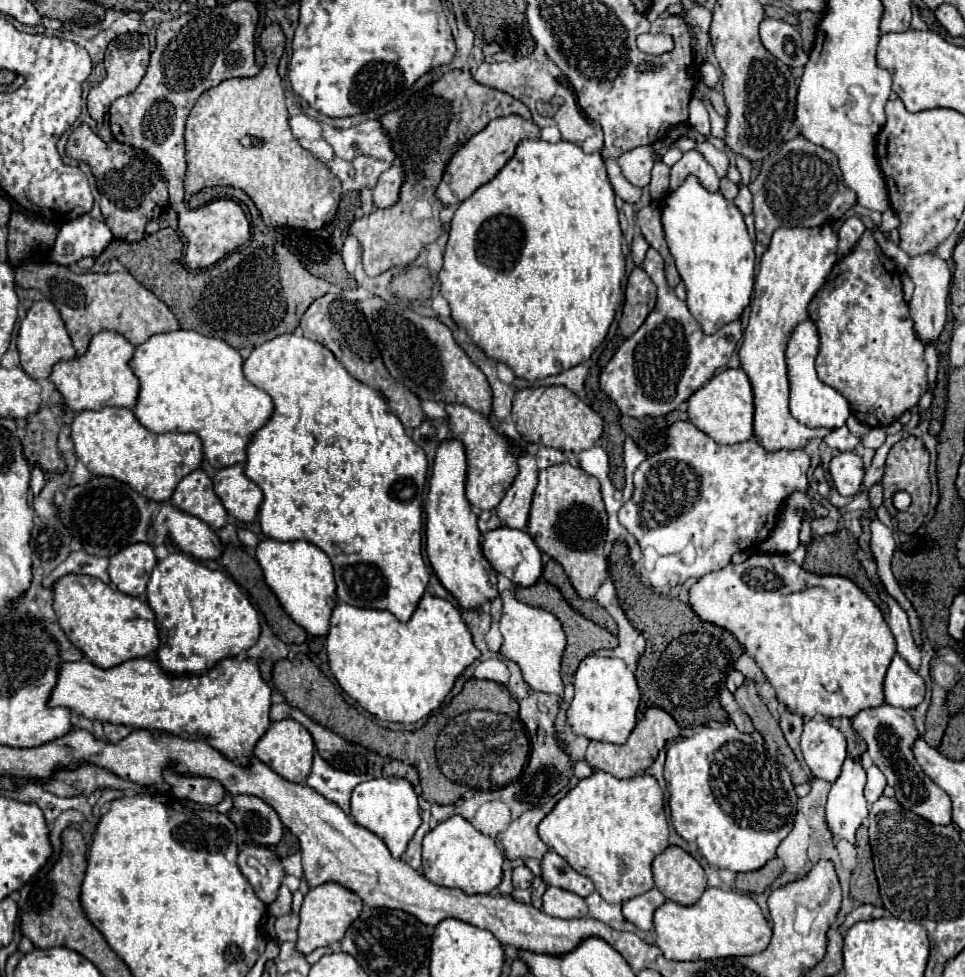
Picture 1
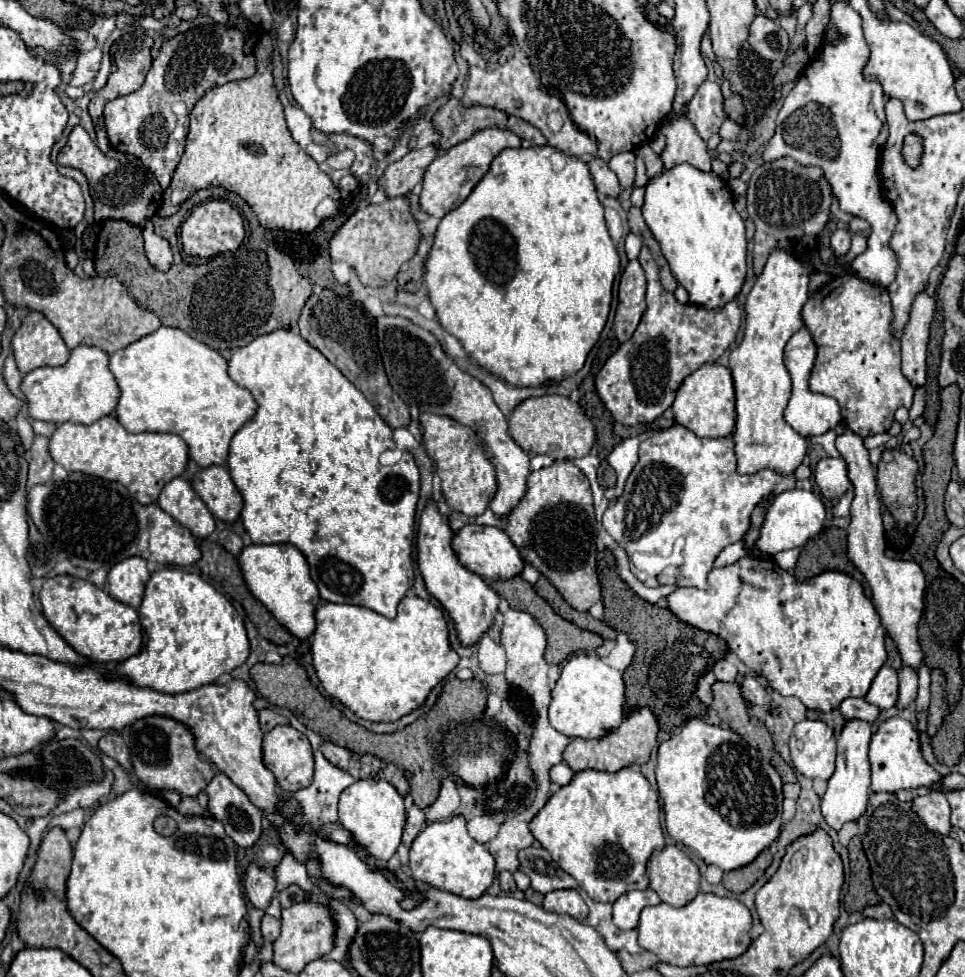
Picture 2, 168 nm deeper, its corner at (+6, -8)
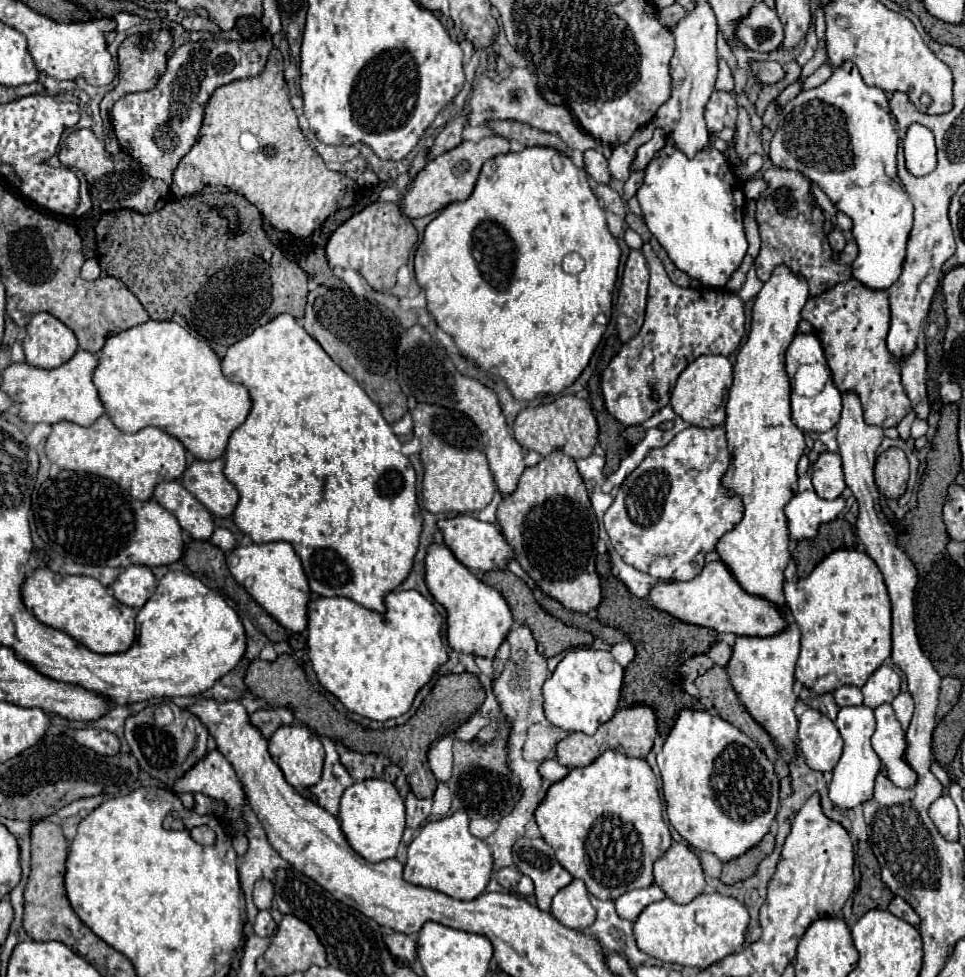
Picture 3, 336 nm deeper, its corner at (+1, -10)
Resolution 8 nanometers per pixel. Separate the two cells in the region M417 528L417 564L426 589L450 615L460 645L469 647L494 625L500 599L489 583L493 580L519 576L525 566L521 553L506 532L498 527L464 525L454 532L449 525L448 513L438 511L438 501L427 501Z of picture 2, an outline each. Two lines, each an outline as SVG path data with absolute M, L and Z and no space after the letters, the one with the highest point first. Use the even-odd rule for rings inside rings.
M435 499L427 502L416 531L418 534L416 542L417 567L428 593L436 598L450 615L456 632L458 632L460 645L469 647L480 642L482 636L493 627L501 597L490 588L488 581L460 564L454 549L452 549L454 531L449 525L448 513L445 512L442 515L438 511L440 503Z
M476 522L464 525L452 536L452 549L458 561L472 573L480 575L485 581L519 576L525 566L521 553L510 541L506 532L498 527L478 525Z

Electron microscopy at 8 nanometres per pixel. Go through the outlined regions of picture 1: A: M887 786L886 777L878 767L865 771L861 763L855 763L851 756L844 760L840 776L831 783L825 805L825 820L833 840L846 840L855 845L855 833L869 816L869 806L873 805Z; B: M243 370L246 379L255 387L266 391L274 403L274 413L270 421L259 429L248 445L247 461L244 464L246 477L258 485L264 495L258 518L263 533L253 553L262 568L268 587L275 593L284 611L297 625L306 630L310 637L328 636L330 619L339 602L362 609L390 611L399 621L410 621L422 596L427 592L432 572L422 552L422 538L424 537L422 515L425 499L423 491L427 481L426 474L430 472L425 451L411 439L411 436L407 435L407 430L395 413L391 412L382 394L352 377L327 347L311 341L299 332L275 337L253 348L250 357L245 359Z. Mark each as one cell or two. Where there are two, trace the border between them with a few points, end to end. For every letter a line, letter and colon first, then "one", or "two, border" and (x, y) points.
A: two, border (865, 771), (866, 779), (862, 793), (868, 806)
B: two, border (262, 537), (285, 541), (303, 539), (315, 544), (329, 558), (339, 601)

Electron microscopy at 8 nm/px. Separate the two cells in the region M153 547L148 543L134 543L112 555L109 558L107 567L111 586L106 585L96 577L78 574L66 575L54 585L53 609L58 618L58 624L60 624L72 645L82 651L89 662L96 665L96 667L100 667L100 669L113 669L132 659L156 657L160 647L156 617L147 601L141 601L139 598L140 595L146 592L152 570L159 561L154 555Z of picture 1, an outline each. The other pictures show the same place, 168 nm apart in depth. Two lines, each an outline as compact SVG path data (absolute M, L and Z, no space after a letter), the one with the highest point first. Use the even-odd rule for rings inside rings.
M134 543L109 558L107 571L117 591L132 597L146 592L152 570L159 561L153 547L148 543Z
M78 574L60 578L53 593L58 624L72 645L96 667L108 670L128 660L156 657L160 636L154 611L147 601L121 593L96 577Z

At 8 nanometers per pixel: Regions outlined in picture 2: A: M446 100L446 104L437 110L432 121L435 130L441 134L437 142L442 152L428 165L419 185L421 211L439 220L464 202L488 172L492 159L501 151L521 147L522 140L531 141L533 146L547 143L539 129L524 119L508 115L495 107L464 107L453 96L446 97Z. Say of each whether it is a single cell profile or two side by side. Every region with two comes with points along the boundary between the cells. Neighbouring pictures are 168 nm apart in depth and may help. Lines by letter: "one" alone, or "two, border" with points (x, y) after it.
A: two, border (521, 140), (511, 130), (488, 127), (478, 130), (468, 138), (442, 151)

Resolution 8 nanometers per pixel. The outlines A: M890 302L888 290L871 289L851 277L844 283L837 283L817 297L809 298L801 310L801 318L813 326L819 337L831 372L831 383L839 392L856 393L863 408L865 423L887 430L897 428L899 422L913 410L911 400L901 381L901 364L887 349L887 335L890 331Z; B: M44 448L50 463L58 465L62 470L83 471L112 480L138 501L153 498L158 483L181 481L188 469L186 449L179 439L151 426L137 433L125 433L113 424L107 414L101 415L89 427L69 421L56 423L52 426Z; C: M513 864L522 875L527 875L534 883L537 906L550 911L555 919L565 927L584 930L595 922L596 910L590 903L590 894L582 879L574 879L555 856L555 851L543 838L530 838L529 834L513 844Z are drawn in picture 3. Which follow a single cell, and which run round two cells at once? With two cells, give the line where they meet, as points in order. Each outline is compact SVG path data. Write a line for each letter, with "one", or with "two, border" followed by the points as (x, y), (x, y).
A: one
B: one
C: two, border (574, 880), (563, 886), (552, 897), (550, 910)

